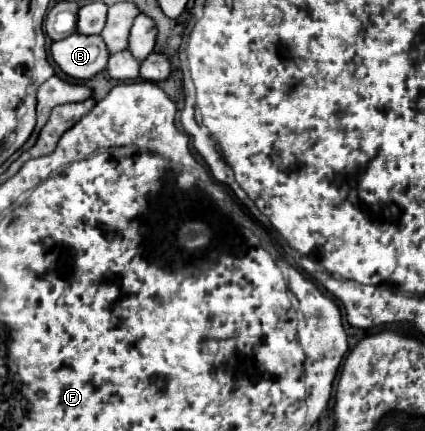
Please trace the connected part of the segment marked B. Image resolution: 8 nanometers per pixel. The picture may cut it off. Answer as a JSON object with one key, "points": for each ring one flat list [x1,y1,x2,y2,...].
{"points":[[73,33,51,45,51,57,65,75,89,81,107,67,107,47,99,35]]}

